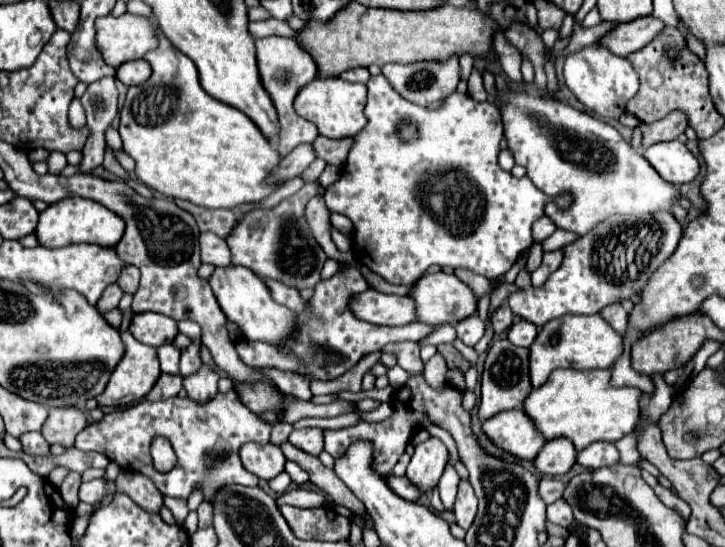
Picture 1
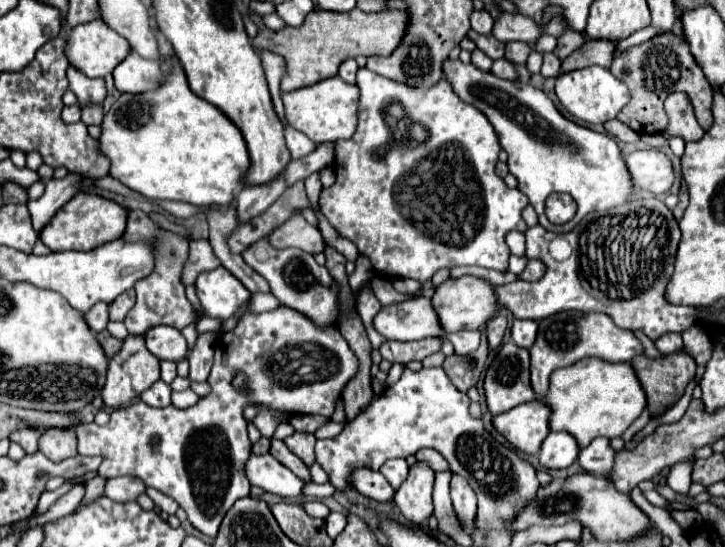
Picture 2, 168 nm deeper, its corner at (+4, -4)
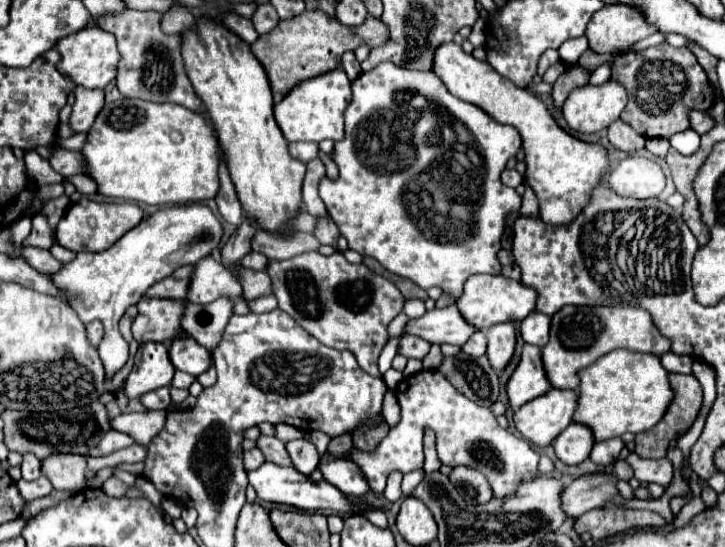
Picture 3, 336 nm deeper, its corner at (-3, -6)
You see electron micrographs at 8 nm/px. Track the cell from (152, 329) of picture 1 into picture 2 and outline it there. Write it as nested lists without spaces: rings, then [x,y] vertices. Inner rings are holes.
[[[153,326],[145,332],[145,346],[159,360],[177,362],[187,356],[187,342],[179,330],[173,326]]]

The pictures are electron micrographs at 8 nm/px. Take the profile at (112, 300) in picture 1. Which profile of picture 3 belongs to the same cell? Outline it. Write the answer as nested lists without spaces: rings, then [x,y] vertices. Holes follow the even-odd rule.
[[[94,320],[94,322],[86,324],[86,334],[88,334],[88,342],[96,348],[100,344],[100,340],[102,340],[102,322]]]

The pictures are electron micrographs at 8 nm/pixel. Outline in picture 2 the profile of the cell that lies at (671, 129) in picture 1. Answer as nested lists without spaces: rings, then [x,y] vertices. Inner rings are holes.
[[[683,92],[669,94],[667,100],[665,100],[665,112],[667,112],[669,124],[667,124],[667,128],[661,132],[663,138],[669,140],[671,136],[679,136],[679,138],[683,138],[685,142],[703,138],[705,132],[701,130],[701,126],[699,126],[697,120],[695,120],[693,106],[691,106],[691,100],[687,98],[687,94],[683,94]]]

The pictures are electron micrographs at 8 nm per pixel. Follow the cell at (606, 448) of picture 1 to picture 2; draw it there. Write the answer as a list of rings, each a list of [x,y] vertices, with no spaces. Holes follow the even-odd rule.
[[[595,438],[587,448],[579,452],[577,462],[581,468],[595,476],[609,476],[615,464],[615,452],[609,446],[607,438]]]

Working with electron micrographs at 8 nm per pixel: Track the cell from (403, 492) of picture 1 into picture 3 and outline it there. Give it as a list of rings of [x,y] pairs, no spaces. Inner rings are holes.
[[[330,460],[324,464],[320,462],[318,470],[322,472],[326,482],[336,486],[346,496],[364,496],[366,492],[370,492],[370,488],[366,488],[366,478],[362,476],[362,470],[354,462],[348,460]]]

